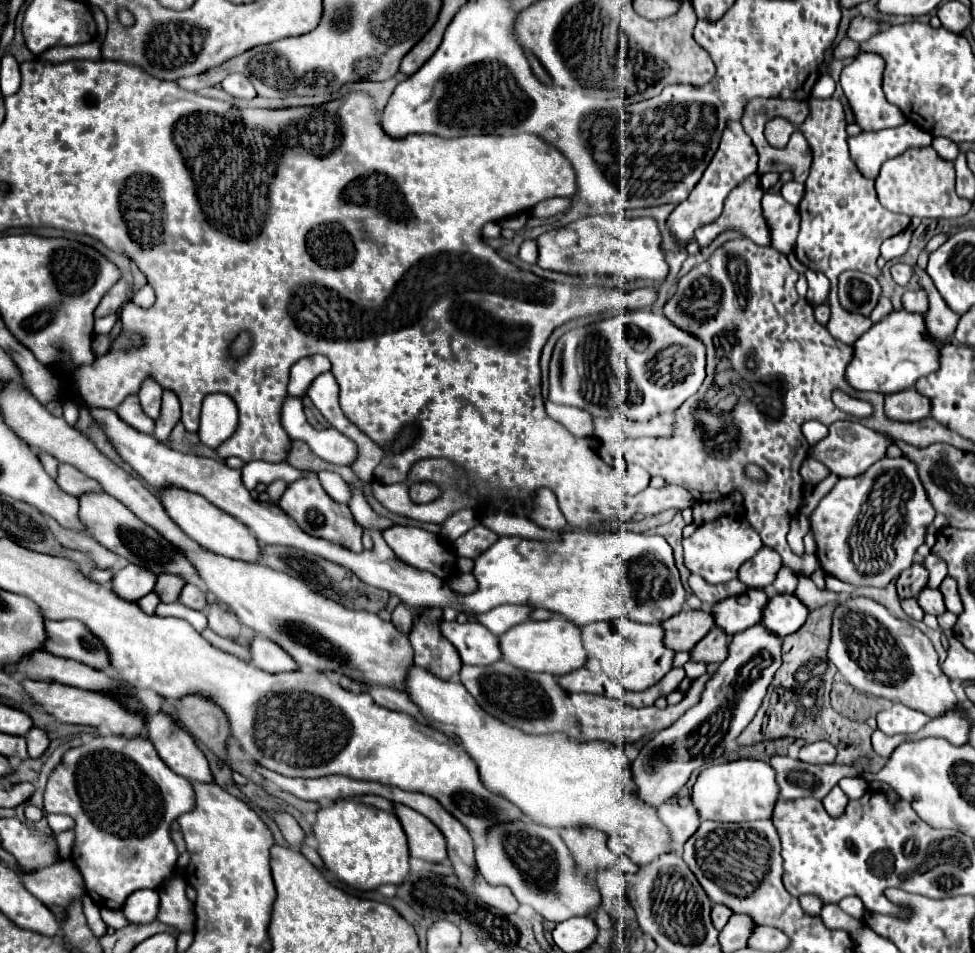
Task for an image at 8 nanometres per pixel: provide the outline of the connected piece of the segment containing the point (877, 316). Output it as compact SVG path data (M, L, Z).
M881 296L881 298L879 298L879 304L875 306L875 310L871 312L871 316L869 316L869 318L871 318L873 322L879 322L879 320L881 320L881 318L885 318L891 310L893 310L891 300L889 300L889 298L885 298L885 296Z

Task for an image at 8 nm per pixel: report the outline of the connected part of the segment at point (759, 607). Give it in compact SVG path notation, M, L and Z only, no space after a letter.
M747 590L743 596L731 596L711 608L717 626L721 626L729 636L735 632L743 632L761 622L763 608L767 606L767 592L765 590Z

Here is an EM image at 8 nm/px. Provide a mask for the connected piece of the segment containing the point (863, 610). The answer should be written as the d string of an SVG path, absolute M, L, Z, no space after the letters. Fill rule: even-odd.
M861 596L839 600L833 614L829 660L857 690L901 702L931 718L957 706L957 696L951 690L949 678L939 668L931 640L919 628L891 616L875 600Z

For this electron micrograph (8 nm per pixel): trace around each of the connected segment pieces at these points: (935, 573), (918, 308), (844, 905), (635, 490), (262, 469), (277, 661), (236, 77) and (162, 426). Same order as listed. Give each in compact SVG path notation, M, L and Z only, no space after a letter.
M929 554L923 560L923 566L929 570L929 588L939 588L939 584L943 582L943 578L947 576L947 564L943 560L939 560L939 556Z
M917 290L917 292L905 292L903 294L903 308L909 312L927 312L927 292Z
M843 898L841 902L839 902L839 906L841 906L841 910L843 912L847 912L849 916L855 916L855 918L861 918L861 916L865 916L865 906L863 906L863 902L859 900L859 898Z
M627 466L627 472L625 472L621 484L627 490L627 494L639 494L641 490L645 490L649 486L649 478L651 476L643 468Z
M249 462L243 466L243 484L247 490L255 490L259 484L269 486L271 482L283 478L289 484L303 478L305 472L289 466L287 462L279 462L279 464L271 464L271 462Z
M255 636L249 642L249 650L251 650L251 658L253 664L257 662L257 668L263 668L265 672L291 672L297 670L295 660L291 660L291 656L287 656L287 652L283 652L283 648L279 648L275 642Z
M233 72L233 74L225 76L223 82L221 82L221 86L223 86L225 92L229 92L229 94L235 96L235 98L251 100L251 98L257 96L253 84L247 80L247 76L243 76L243 74L239 74L239 72Z
M165 390L163 394L163 408L161 408L161 418L157 420L157 426L155 426L155 438L159 442L167 442L169 440L169 434L171 430L175 428L177 420L181 418L181 404L179 404L179 398L175 396L175 392L169 392Z

